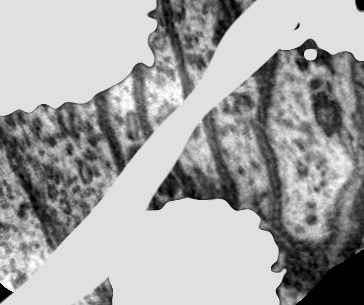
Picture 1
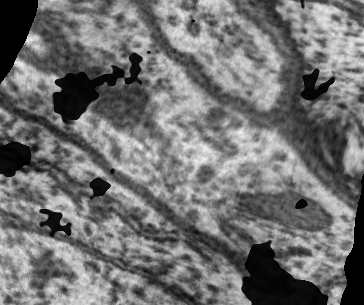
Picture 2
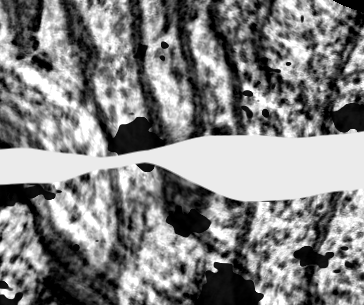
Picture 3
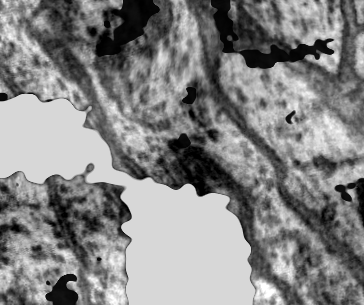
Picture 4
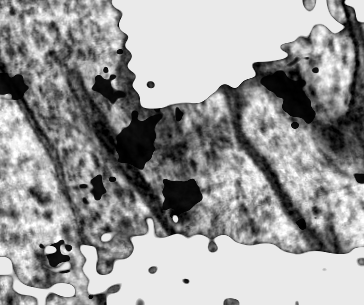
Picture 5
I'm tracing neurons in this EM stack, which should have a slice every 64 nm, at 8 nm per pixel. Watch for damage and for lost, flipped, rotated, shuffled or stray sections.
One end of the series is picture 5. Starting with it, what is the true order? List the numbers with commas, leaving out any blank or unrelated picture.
5, 2, 4, 3, 1

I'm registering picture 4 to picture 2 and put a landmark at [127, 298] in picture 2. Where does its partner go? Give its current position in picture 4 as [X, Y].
[25, 195]

